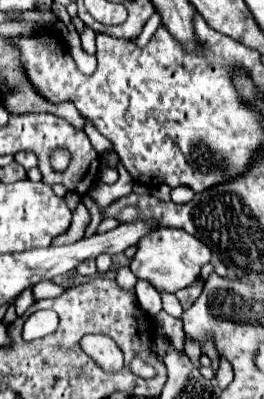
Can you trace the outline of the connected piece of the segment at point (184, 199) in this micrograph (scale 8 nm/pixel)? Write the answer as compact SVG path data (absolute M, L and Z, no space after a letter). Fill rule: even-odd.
M186 187L172 189L172 201L174 201L174 203L178 203L178 205L188 203L192 197L194 197L194 191L192 191L192 189L186 189Z

